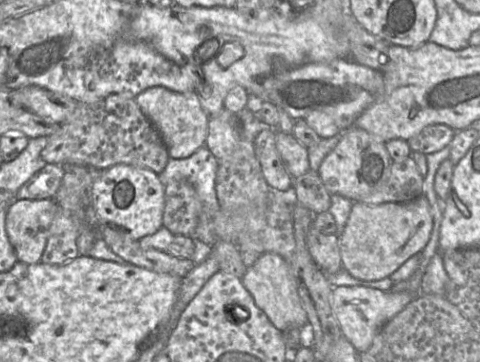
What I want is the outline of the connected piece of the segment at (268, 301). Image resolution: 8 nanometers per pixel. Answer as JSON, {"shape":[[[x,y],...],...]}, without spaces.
{"shape":[[[262,254],[246,269],[242,283],[253,297],[255,304],[281,332],[289,327],[304,328],[308,324],[307,314],[297,291],[296,279],[289,264],[278,254]]]}

